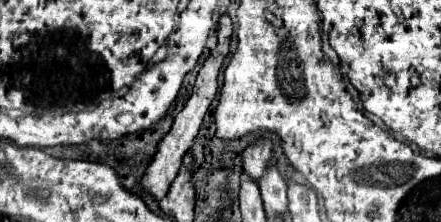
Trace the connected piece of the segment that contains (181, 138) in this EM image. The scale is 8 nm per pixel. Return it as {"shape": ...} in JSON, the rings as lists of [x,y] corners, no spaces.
{"shape":[[[222,16],[220,18],[220,28],[218,28],[218,46],[214,48],[214,52],[206,58],[206,62],[202,64],[200,72],[198,72],[198,78],[196,78],[196,84],[194,84],[194,92],[190,96],[190,100],[186,102],[186,106],[174,116],[174,124],[172,124],[172,130],[160,140],[158,144],[158,150],[154,154],[154,158],[150,160],[146,172],[142,174],[140,178],[140,186],[150,192],[158,202],[168,194],[170,190],[170,184],[174,182],[174,178],[178,176],[178,170],[182,166],[182,160],[184,160],[184,154],[192,148],[194,144],[194,138],[202,126],[202,118],[206,114],[206,110],[210,108],[216,92],[218,92],[218,72],[220,72],[220,66],[228,54],[228,48],[230,48],[230,34],[232,34],[232,20],[228,16]]]}

